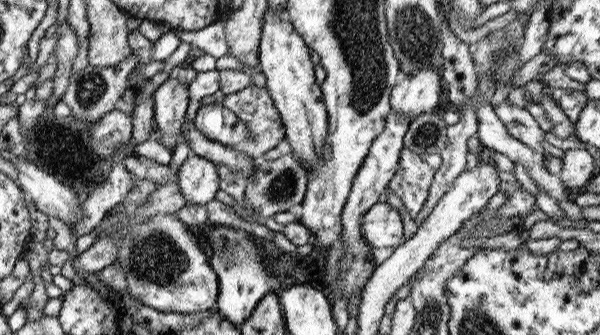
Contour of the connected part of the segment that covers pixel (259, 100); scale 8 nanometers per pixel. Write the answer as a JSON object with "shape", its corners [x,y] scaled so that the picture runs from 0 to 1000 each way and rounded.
{"shape":[[[417,251],[412,263],[397,269],[388,290],[375,287],[368,313],[380,322],[380,328],[390,331],[393,349],[402,364],[407,364],[415,385],[413,421],[390,430],[390,436],[377,433],[377,445],[410,457],[417,475],[433,481],[442,454],[447,454],[452,442],[468,436],[475,412],[473,376],[460,325],[457,325],[455,301],[443,266],[428,263]]]}

